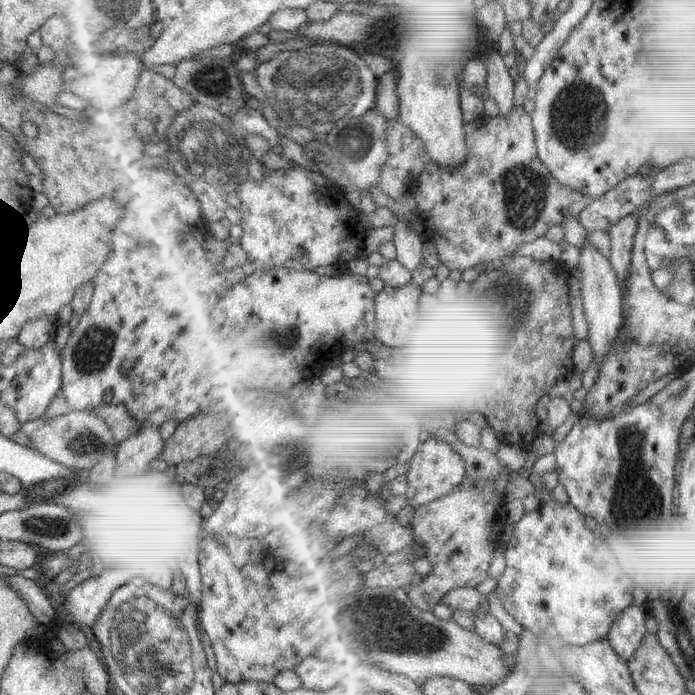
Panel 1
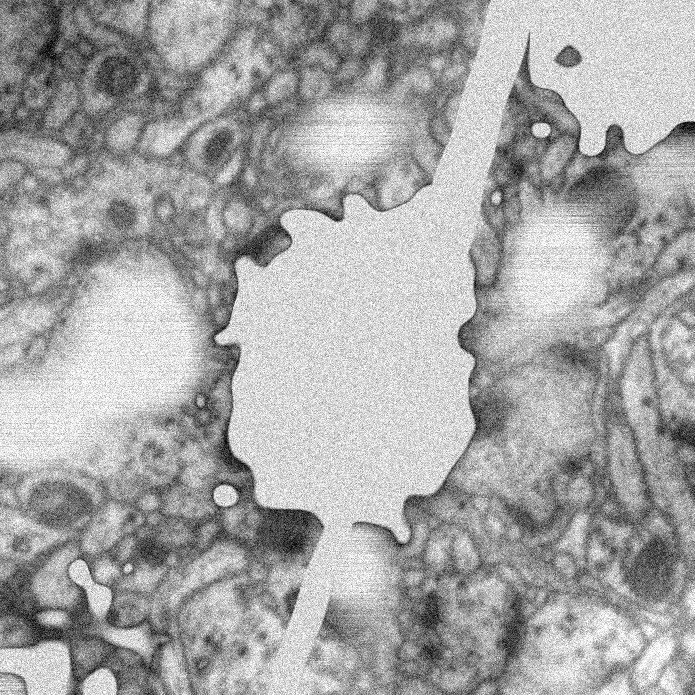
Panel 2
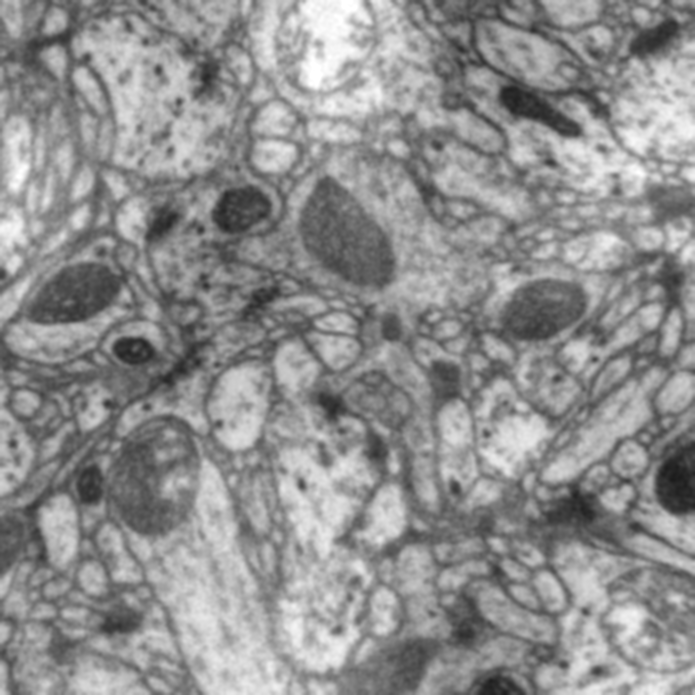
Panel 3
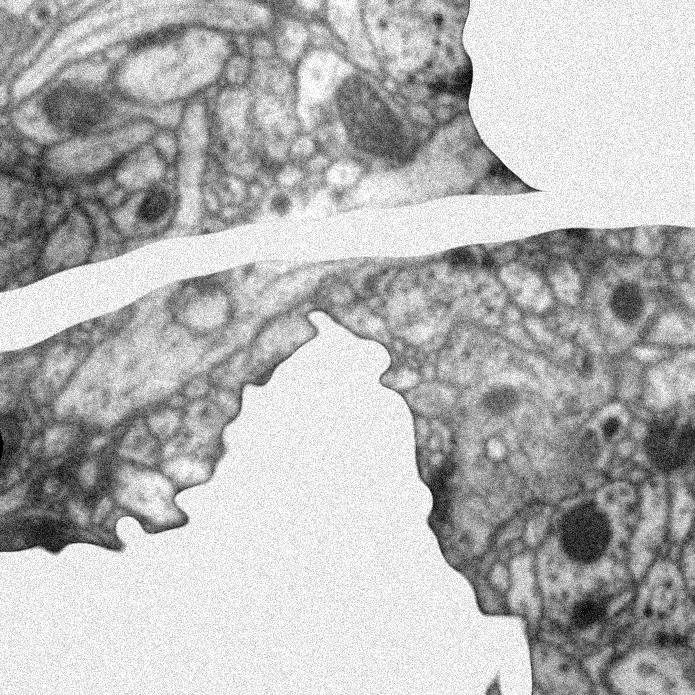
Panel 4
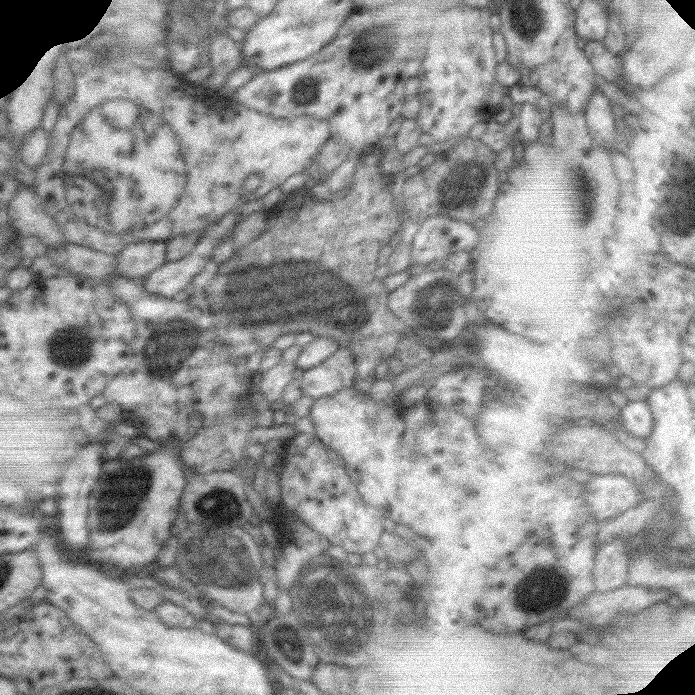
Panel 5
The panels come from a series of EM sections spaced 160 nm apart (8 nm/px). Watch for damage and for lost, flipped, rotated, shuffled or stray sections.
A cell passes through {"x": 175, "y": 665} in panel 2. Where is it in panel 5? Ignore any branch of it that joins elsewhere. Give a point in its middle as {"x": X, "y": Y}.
{"x": 677, "y": 447}

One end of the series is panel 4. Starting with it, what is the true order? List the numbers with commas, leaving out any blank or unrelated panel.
4, 3, 5, 1, 2

